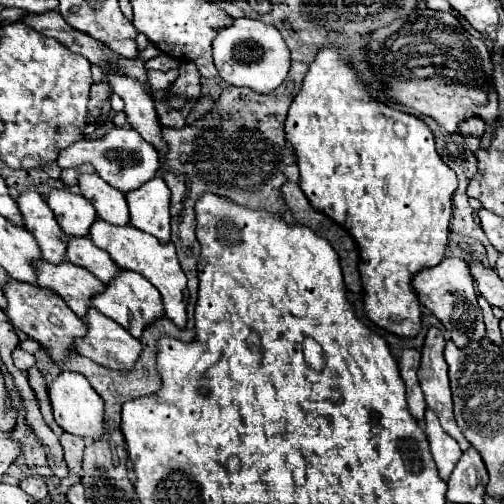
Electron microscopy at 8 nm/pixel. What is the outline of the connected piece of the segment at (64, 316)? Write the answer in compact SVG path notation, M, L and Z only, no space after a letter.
M9 278L3 284L3 294L7 298L5 314L7 320L13 324L13 328L23 330L29 338L37 340L55 362L61 360L61 356L65 356L67 350L73 348L73 338L85 334L87 326L83 324L83 320L77 318L73 310L69 310L69 306L61 300L61 296L57 296L53 290Z

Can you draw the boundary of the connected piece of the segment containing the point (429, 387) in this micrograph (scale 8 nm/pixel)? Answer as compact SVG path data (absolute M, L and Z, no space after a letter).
M429 326L421 350L421 366L417 376L425 394L425 402L439 416L443 430L459 442L461 450L467 450L469 442L465 440L453 418L453 404L451 404L451 390L449 390L447 362L443 358L443 348L445 348L443 332L435 326Z

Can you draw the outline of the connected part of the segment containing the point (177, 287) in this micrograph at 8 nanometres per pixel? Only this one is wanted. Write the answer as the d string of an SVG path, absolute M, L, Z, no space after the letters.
M97 218L91 226L89 232L93 244L101 250L105 250L119 268L127 268L127 270L135 270L139 274L143 274L149 282L155 284L155 288L161 292L163 304L165 304L165 314L167 318L171 318L177 326L183 326L187 316L185 316L185 288L187 288L187 278L177 262L175 256L175 248L173 242L169 244L161 244L155 236L149 236L147 232L141 232L139 228L133 228L131 224L125 226L115 226L109 224L101 218Z

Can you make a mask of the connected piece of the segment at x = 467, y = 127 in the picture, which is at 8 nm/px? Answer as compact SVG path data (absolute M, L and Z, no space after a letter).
M469 118L467 122L461 124L459 132L463 136L475 136L475 138L481 138L483 132L485 132L485 122L481 118Z

